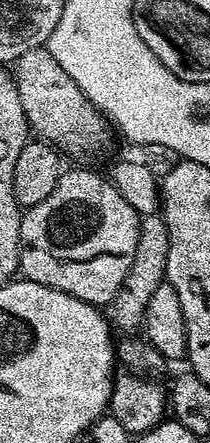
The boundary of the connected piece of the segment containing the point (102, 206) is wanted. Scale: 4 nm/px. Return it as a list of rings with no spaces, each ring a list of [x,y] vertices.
[[[85,168],[62,171],[55,190],[22,215],[19,272],[24,279],[51,286],[88,304],[108,306],[133,265],[141,216],[111,180],[101,176]]]

